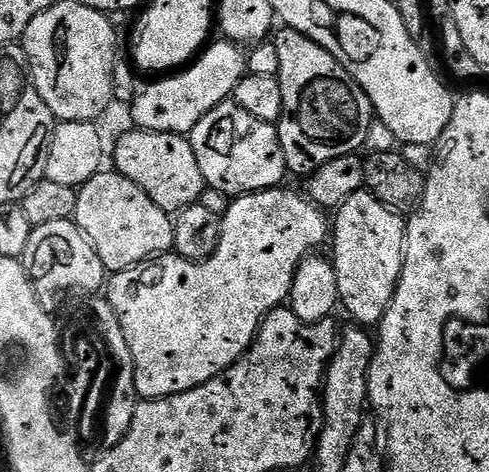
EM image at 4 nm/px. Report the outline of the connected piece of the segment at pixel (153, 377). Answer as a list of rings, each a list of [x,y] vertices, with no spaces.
[[[277,188],[275,190],[260,190],[256,194],[242,194],[228,206],[228,211],[223,211],[220,220],[220,239],[218,248],[205,262],[191,262],[180,257],[175,252],[161,254],[148,259],[147,262],[139,262],[136,266],[131,266],[125,270],[117,270],[107,279],[106,297],[114,312],[118,316],[119,323],[122,324],[122,333],[126,336],[126,344],[130,346],[130,356],[134,356],[134,384],[136,393],[141,399],[151,400],[154,398],[169,398],[182,392],[190,392],[210,380],[214,380],[226,368],[230,368],[239,360],[256,338],[256,333],[260,331],[260,325],[268,313],[277,308],[283,307],[289,301],[294,284],[294,276],[300,267],[300,261],[307,258],[309,254],[319,251],[320,245],[327,243],[330,238],[330,218],[321,207],[317,206],[311,198],[303,193],[295,194],[292,190]]]

